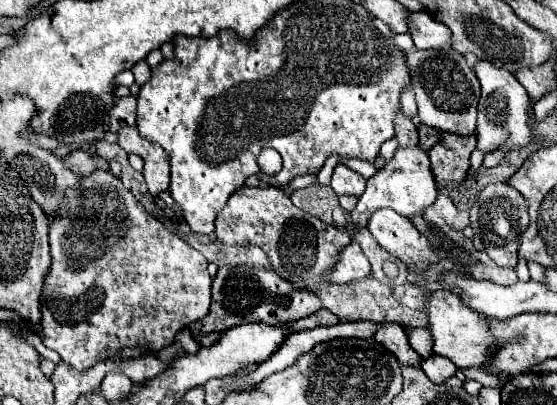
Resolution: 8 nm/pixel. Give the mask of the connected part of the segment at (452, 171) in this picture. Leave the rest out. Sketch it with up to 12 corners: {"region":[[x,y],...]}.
{"region":[[442,132],[428,152],[436,182],[464,180],[476,134]]}

